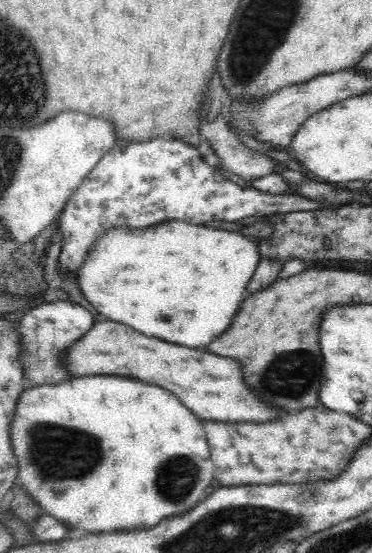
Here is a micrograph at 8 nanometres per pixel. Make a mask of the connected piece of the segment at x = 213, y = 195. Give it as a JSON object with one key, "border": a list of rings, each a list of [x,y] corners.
{"border":[[[157,137],[125,144],[118,141],[87,173],[59,215],[58,231],[64,244],[58,257],[59,270],[77,275],[84,257],[97,237],[109,227],[149,227],[155,223],[180,221],[204,225],[207,221],[237,222],[244,217],[315,211],[329,202],[291,194],[269,194],[243,188],[223,177],[201,157],[197,148],[181,139]]]}

